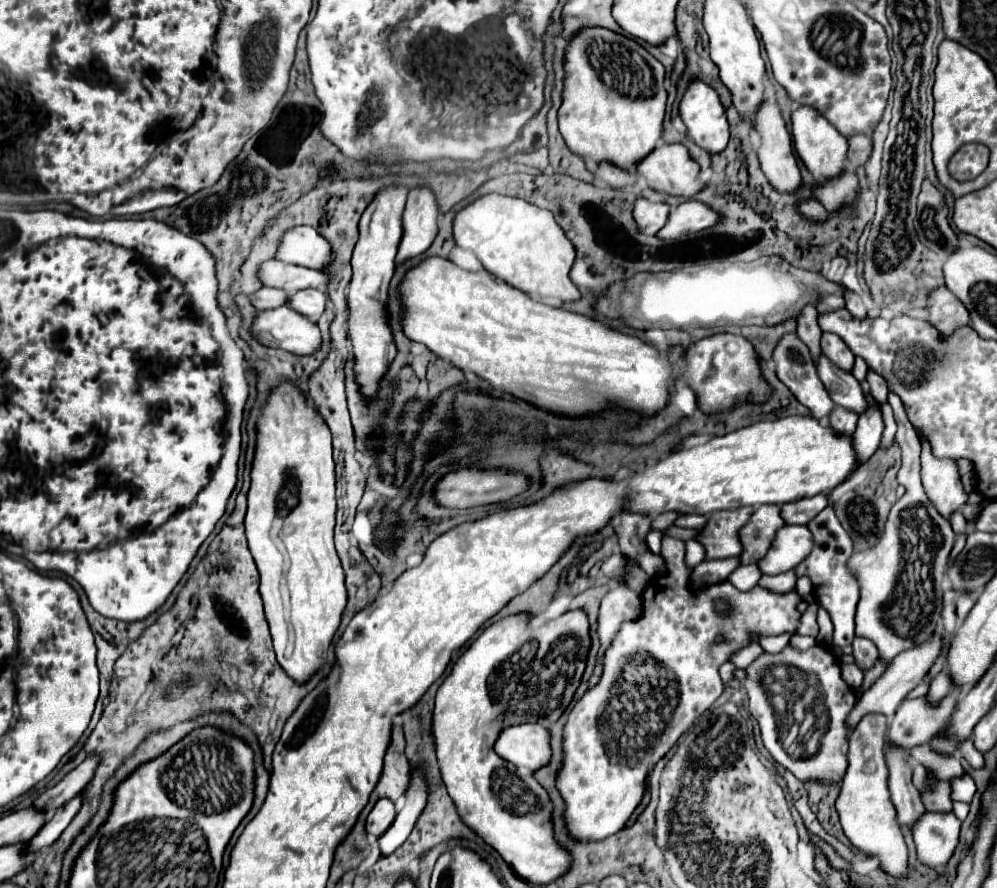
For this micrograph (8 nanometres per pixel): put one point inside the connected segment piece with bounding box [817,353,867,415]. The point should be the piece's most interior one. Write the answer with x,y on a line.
843,388

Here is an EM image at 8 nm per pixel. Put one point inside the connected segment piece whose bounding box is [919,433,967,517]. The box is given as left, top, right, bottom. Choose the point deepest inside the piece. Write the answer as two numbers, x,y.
940,477

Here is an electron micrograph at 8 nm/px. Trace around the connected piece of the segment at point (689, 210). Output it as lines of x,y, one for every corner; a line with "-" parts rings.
691,199
671,209
669,223
661,229
661,233
657,233
657,237
671,239
671,237
683,237
687,233
697,233
701,229
709,229
717,225
721,217
723,215
711,209
709,205

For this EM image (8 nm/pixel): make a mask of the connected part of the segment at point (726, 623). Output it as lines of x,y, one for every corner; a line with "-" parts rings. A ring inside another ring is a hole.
663,537
663,547
661,547
661,557
665,559
667,563
667,575
663,577
655,577
649,587
645,589
643,593
643,615
633,621
633,623
625,623
619,633
615,635
613,639
613,645
609,647
609,651
605,653
605,671
603,671
603,677
599,681
599,685
591,691
587,691
577,703
575,707
571,709
569,717
567,717
567,723
563,725
563,765
561,769
557,771
555,775
555,787
557,791
561,793
561,799
565,801
565,811
563,811
563,819
565,819
565,827
567,827
567,835
575,841
601,841
617,831
621,831
625,827
625,821
631,817
633,809
641,803
641,797
645,795
645,777
649,775
651,767
675,745
675,741
681,737
681,733
685,733
693,721
703,713
707,711
715,699
723,693
723,681
719,677
719,665
729,661
729,655
735,653
737,649
745,647
751,643
751,633
759,633
759,635
781,635
781,633
791,633
793,635
793,629
797,629
797,621
801,617
801,613
797,611
797,603
801,601
801,597
791,591
787,595
777,595
777,593
771,593
767,589
759,589
759,587
753,587
751,591
743,593
739,589
735,589
729,581
721,583
721,585
713,585
709,589
703,589
703,591
691,591
691,585
689,585
689,575
691,575
691,569
685,565
685,543
679,541
679,539
673,539
673,537
-
715,601
727,601
729,603
729,611
727,613
719,613
715,609
-
717,635
723,635
725,641
717,643
715,637

